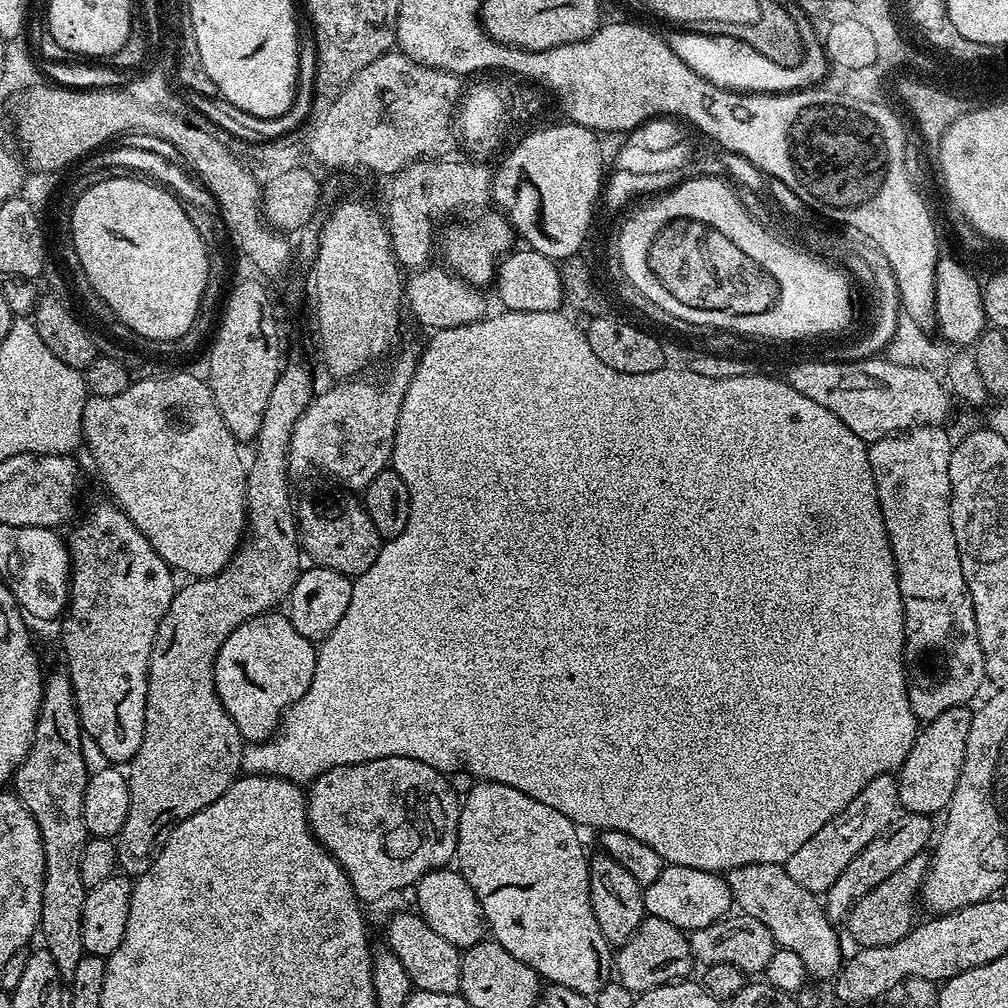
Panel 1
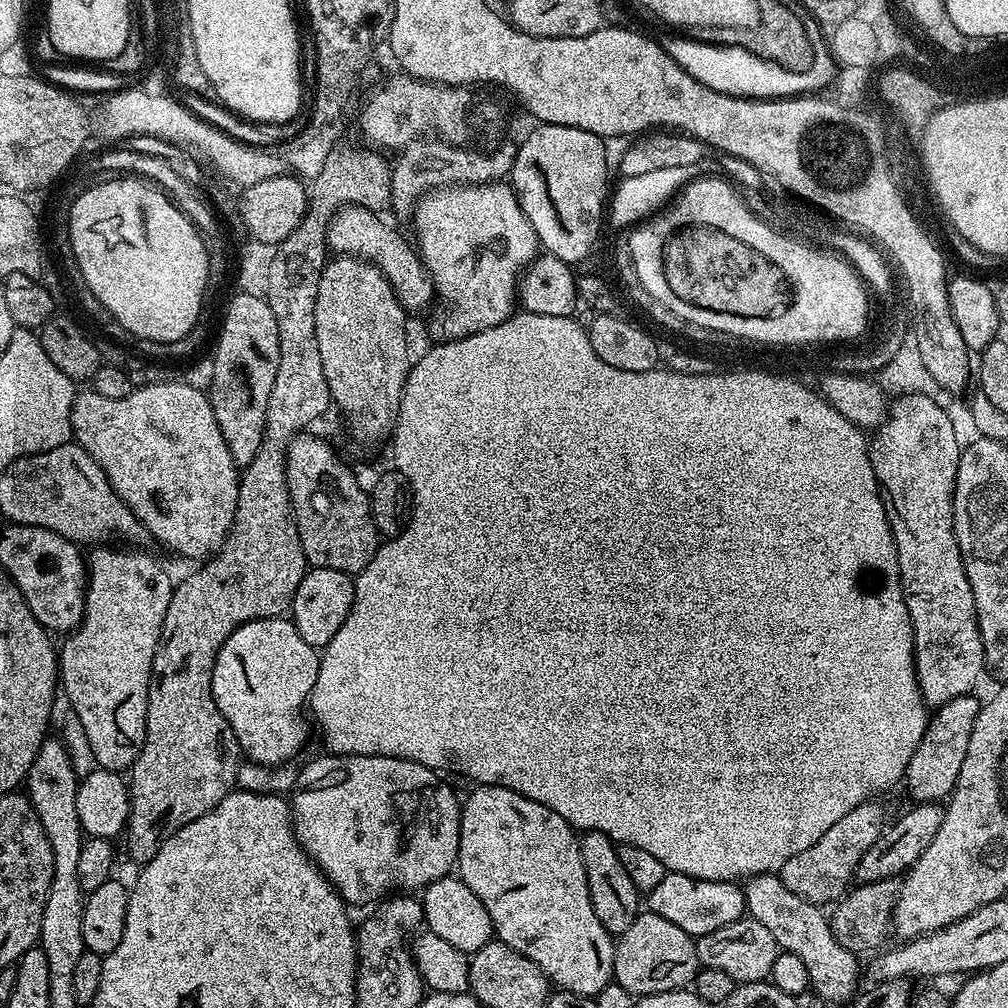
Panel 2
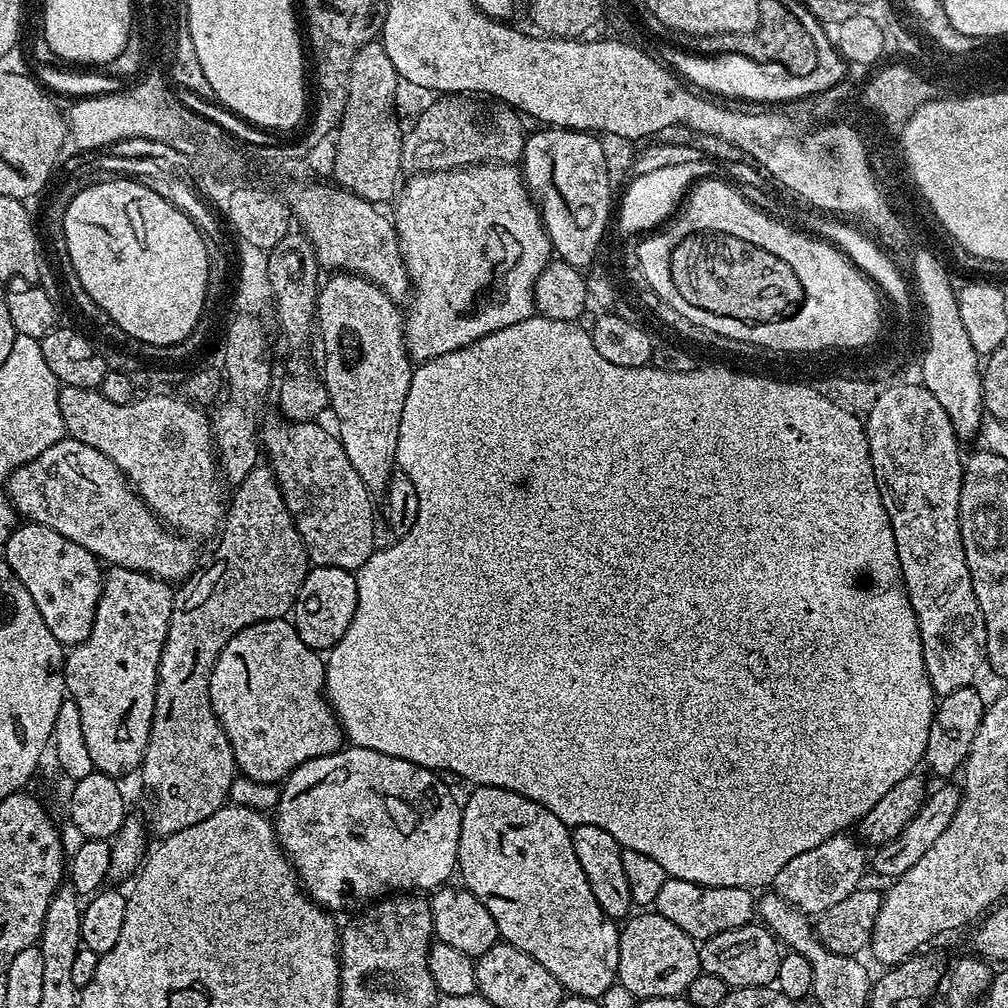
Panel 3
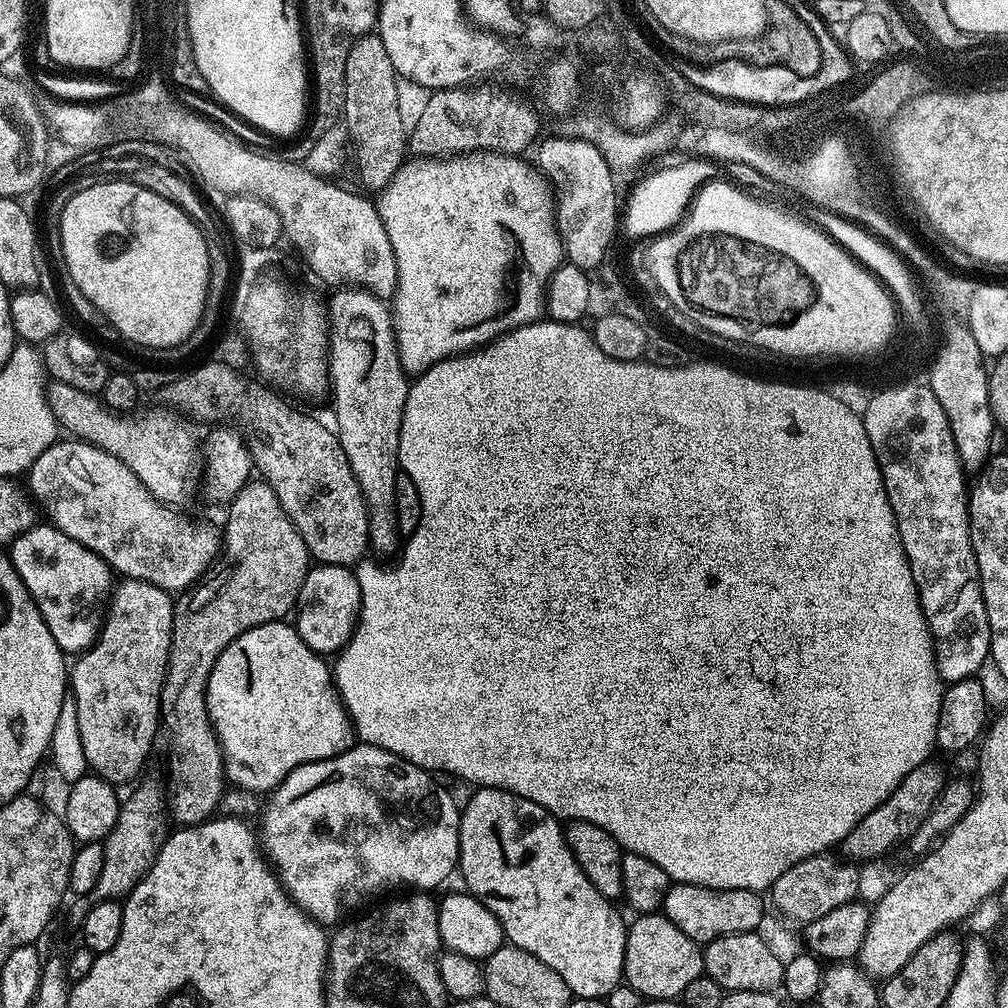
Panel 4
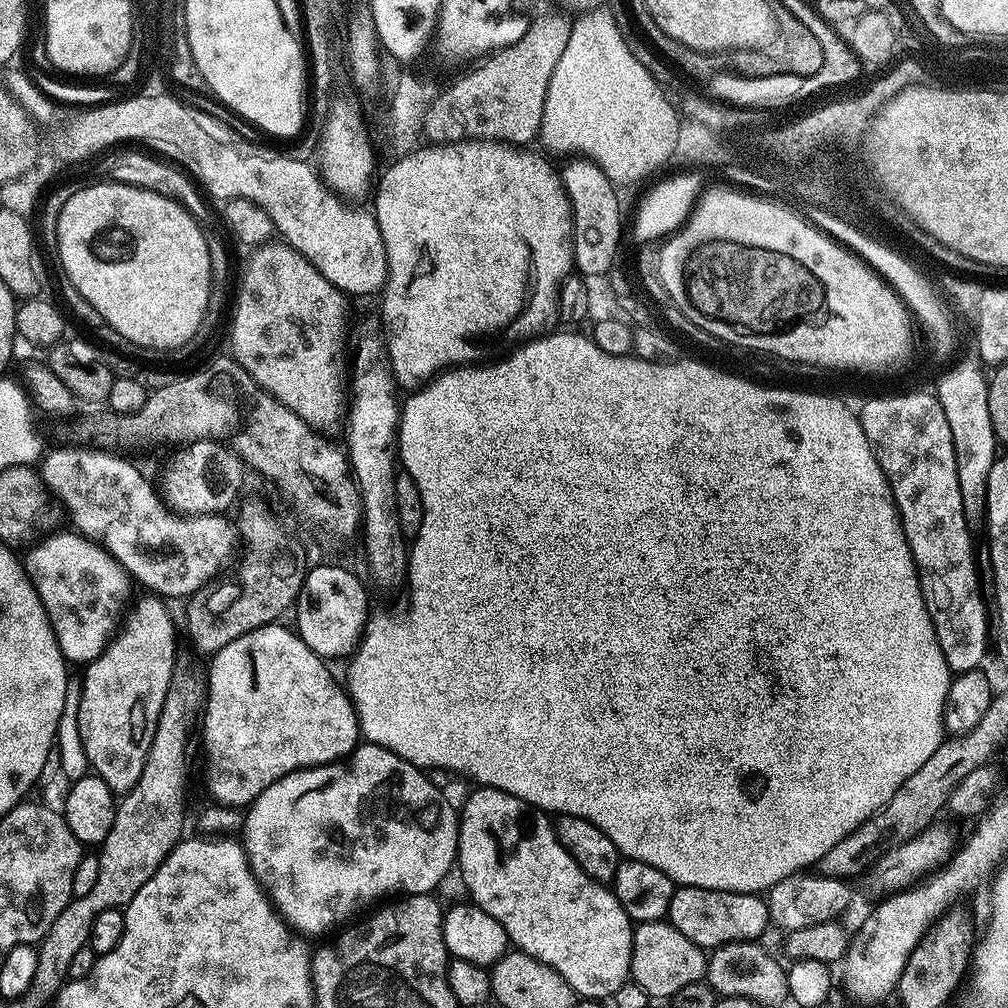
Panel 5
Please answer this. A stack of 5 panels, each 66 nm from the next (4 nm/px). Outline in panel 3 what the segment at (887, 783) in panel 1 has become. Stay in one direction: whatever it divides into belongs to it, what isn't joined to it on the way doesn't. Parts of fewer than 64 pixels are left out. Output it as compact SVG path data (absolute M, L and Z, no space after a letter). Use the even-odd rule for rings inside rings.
M848 834L831 836L822 842L822 846L814 846L814 850L806 850L806 854L798 854L798 858L790 858L782 870L778 870L778 878L774 878L771 887L777 896L790 902L804 912L809 918L821 916L830 906L838 906L842 898L850 898L857 888L861 887L866 872L866 852L859 848Z

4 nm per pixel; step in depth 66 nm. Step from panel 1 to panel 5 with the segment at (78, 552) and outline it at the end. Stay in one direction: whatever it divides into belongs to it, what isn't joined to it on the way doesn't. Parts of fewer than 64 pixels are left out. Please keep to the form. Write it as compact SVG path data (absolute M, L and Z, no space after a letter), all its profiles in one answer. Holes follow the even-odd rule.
M155 594L147 595L146 598L136 606L133 605L119 634L113 637L104 653L88 661L82 672L78 738L82 738L89 769L101 776L114 794L128 793L138 782L138 778L142 778L142 766L146 766L146 758L154 742L158 714L162 714L162 702L166 702L166 690L172 681L172 668L176 665L178 655L176 624L164 605L167 603Z

